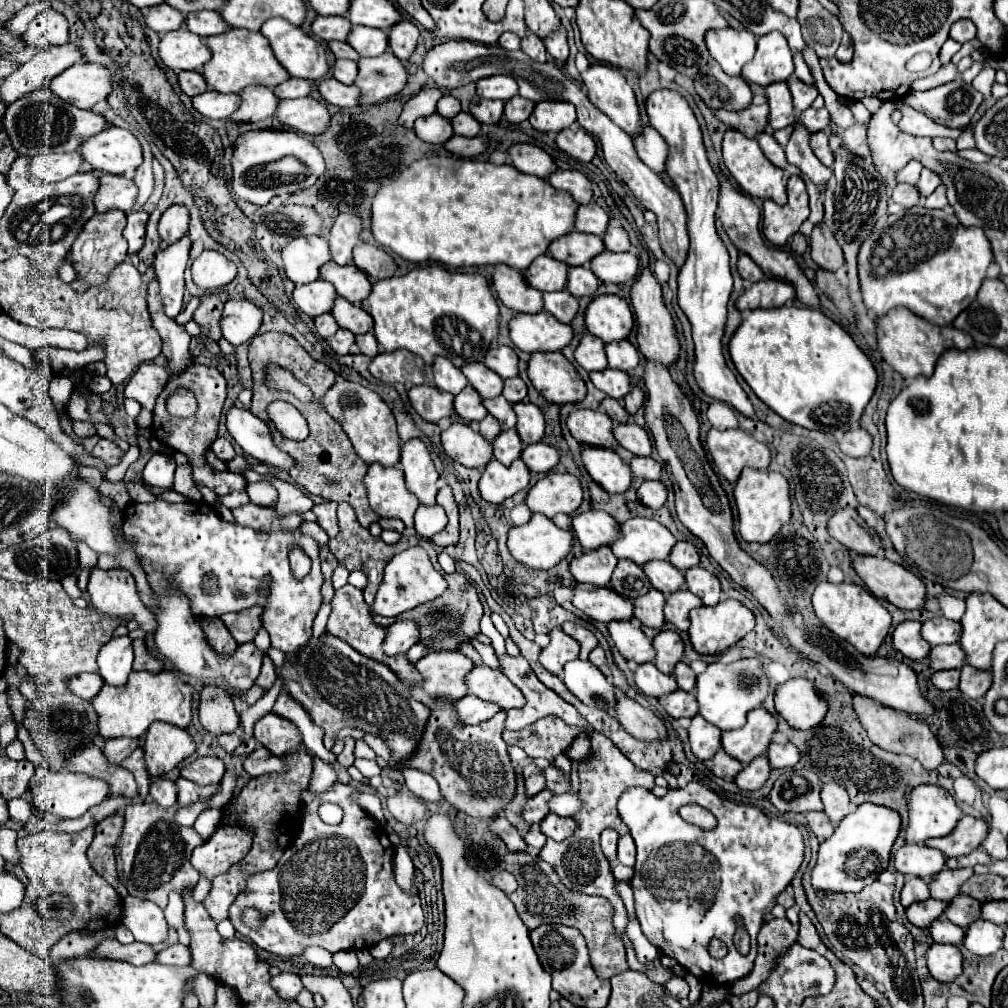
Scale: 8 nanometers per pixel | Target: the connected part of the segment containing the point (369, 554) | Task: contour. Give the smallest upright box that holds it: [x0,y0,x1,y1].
[328,503,438,605]

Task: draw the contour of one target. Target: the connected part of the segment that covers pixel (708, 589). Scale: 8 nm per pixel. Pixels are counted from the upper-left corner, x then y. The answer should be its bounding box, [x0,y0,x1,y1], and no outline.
[686,567,722,605]

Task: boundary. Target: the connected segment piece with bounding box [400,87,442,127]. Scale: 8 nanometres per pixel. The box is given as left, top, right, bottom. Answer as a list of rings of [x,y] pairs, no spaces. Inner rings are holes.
[[[436,87],[434,89],[422,89],[418,95],[414,95],[404,105],[402,115],[400,115],[400,125],[412,127],[418,117],[426,117],[426,115],[436,113],[436,103],[440,97],[442,97],[442,91]]]

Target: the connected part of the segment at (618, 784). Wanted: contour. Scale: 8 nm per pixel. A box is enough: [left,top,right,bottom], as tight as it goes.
[540,733,676,985]

